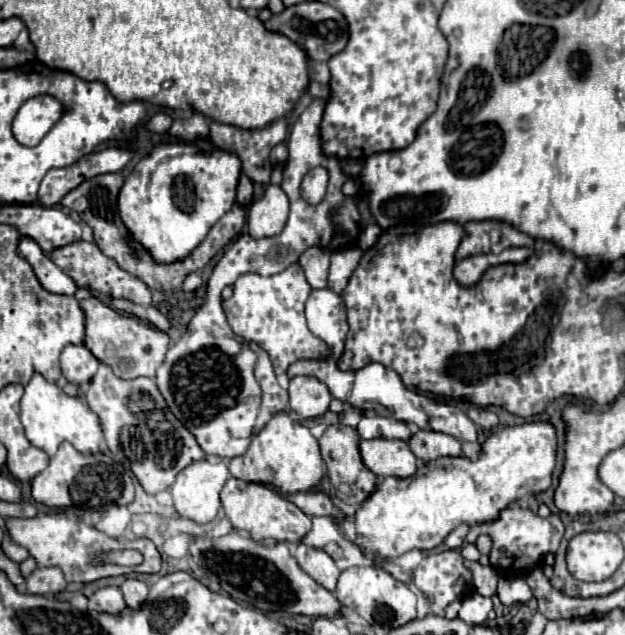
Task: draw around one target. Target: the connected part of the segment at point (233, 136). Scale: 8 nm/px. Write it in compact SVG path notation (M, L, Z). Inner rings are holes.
M278 119L262 129L240 129L232 125L210 123L210 141L216 149L232 151L242 161L242 171L256 183L268 183L270 179L270 163L268 153L274 145L286 139L286 121ZM224 145L224 147L222 147ZM230 147L230 149L226 149Z

